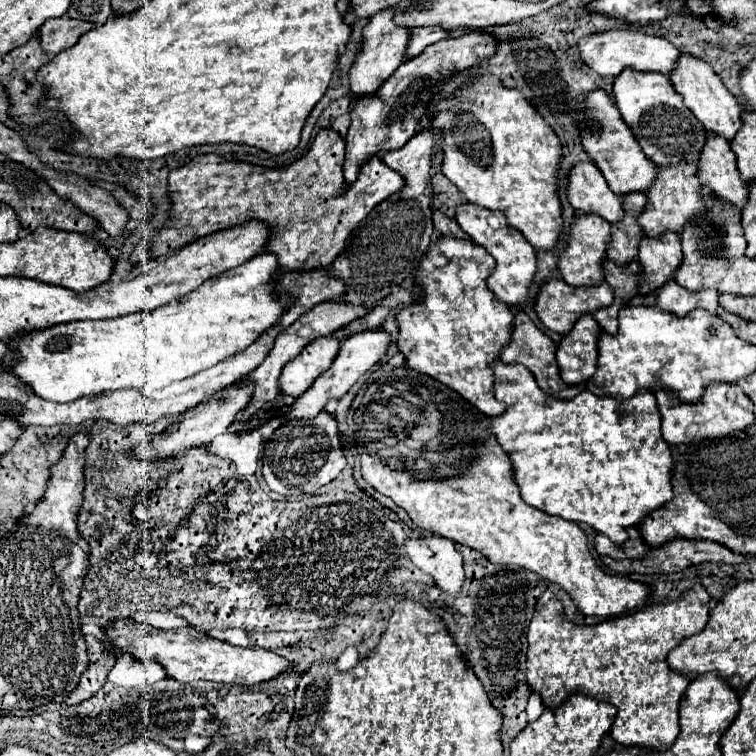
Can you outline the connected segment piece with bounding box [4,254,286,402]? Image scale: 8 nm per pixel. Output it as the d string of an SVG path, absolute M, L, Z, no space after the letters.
M258 254L246 264L232 268L220 276L206 280L198 290L186 294L184 298L172 300L152 312L136 312L130 316L120 316L112 320L84 320L56 324L46 330L30 330L16 334L8 340L8 352L4 356L4 366L20 382L30 386L34 394L50 402L72 402L82 396L102 394L118 388L164 388L170 382L184 380L198 374L210 366L216 366L222 358L246 350L260 334L264 334L286 310L286 298L274 294L272 274L278 264L274 254Z

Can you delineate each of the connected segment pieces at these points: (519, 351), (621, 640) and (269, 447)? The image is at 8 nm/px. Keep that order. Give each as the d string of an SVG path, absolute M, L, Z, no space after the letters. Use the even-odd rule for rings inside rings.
M518 310L516 316L514 316L514 324L512 324L512 338L510 342L500 350L500 360L510 364L510 362L518 362L518 364L524 364L536 378L538 386L550 394L550 396L556 396L556 398L562 398L562 400L570 400L574 398L578 392L584 390L584 384L576 384L576 386L570 386L570 384L564 384L562 378L560 378L560 370L558 370L558 364L556 364L556 344L542 332L534 326L534 322L522 312Z
M694 584L690 590L686 590L680 598L668 600L664 604L648 604L642 610L610 618L598 624L574 624L564 616L562 602L556 598L554 592L546 590L534 610L534 618L528 626L528 684L532 692L538 692L542 696L542 702L546 708L558 708L564 698L568 698L572 692L584 692L588 696L594 696L598 700L610 702L618 708L616 720L612 724L612 738L618 744L624 746L648 746L654 750L668 750L678 732L678 704L680 698L690 684L690 676L682 676L674 672L666 656L668 652L678 646L684 638L694 636L694 632L700 632L708 622L708 602L710 594L702 584Z
M322 412L310 422L288 420L274 430L272 440L268 440L262 456L264 478L276 494L294 496L302 492L316 492L318 488L330 484L346 466L342 452L342 442L338 434L338 424L332 414Z

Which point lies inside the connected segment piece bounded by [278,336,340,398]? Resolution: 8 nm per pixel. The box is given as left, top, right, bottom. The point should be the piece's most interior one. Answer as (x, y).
(298, 375)

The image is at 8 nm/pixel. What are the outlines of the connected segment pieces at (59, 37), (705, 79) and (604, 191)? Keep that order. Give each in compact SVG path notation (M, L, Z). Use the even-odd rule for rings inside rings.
M68 16L48 20L48 22L42 24L40 34L38 34L40 46L52 58L52 56L56 56L62 50L72 48L78 42L78 38L84 32L92 30L92 28L94 26L90 26L90 22L74 20L74 18L68 18Z
M682 54L676 62L676 66L670 72L670 82L674 86L674 90L678 94L682 94L686 108L690 108L694 112L694 116L702 122L702 126L708 132L714 134L722 134L726 140L732 140L736 130L742 128L742 108L738 104L738 100L726 90L726 86L722 84L722 80L718 78L718 74L712 70L710 62L700 60L692 54Z
M578 162L568 172L568 202L580 214L598 214L610 224L622 220L622 202L616 196L602 172L592 162Z

